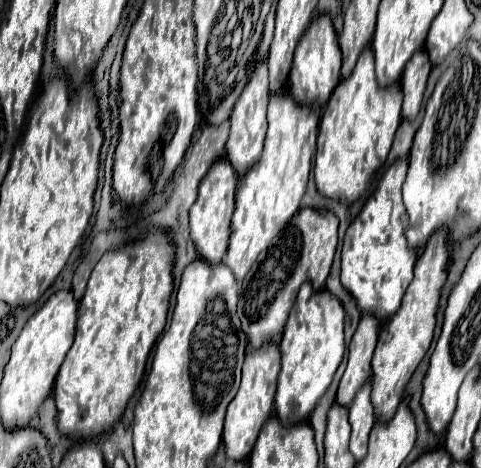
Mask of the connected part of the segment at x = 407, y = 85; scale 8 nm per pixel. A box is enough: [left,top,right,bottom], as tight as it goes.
[402,49,432,121]

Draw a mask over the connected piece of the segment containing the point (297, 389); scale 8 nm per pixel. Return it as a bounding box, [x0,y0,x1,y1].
[276,283,344,425]

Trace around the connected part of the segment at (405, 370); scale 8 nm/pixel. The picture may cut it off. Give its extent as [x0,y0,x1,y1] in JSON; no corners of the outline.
[372,231,450,423]

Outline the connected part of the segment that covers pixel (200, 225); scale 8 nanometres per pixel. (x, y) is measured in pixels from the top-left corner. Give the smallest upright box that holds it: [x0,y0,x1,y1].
[190,159,238,265]

